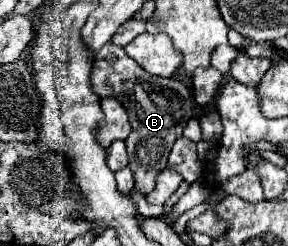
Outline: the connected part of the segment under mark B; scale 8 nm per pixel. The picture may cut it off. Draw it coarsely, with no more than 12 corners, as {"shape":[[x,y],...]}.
{"shape":[[107,43],[93,91],[127,109],[135,187],[147,195],[193,117],[191,91]]}

